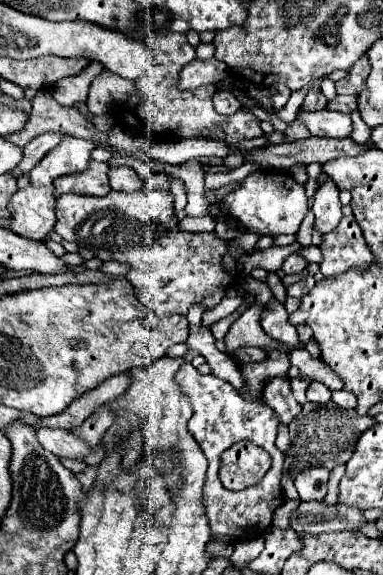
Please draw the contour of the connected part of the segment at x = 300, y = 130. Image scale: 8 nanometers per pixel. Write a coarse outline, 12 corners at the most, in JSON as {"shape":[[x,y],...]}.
{"shape":[[298,119],[284,131],[288,141],[310,137],[308,129]]}

